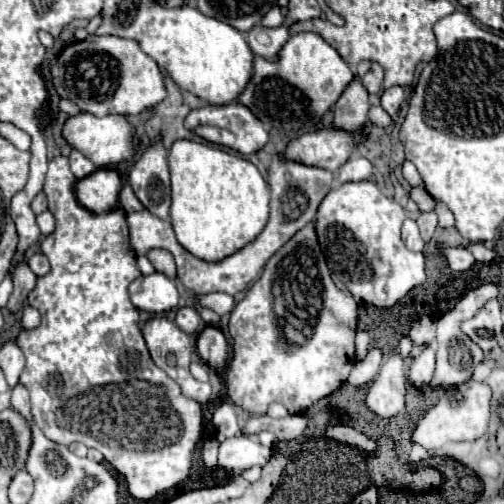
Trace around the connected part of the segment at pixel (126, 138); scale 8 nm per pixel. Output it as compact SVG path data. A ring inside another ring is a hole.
M77 113L69 117L63 123L63 139L73 147L79 149L87 159L95 163L97 169L103 167L113 167L121 161L127 161L133 153L133 141L131 141L131 125L123 115L105 115L105 117L95 117L91 113Z

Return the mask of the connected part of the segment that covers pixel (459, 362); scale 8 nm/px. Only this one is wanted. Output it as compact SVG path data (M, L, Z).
M487 283L473 291L469 291L465 297L461 297L453 309L449 309L439 321L437 321L437 371L431 381L433 387L451 387L461 385L471 377L473 367L483 359L483 351L461 331L461 323L477 315L477 311L489 301L497 297L497 285Z

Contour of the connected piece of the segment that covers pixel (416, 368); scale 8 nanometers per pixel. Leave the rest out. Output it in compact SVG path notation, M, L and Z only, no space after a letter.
M427 345L421 355L417 359L413 359L413 365L409 369L409 379L415 383L415 385L423 385L423 383L429 383L431 377L433 377L433 371L435 371L436 349L432 345Z

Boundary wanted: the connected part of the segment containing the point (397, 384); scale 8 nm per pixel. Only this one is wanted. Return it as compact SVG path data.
M393 353L381 365L377 377L369 385L367 407L381 417L395 417L405 409L407 395L407 377L405 377L405 361L401 355Z

